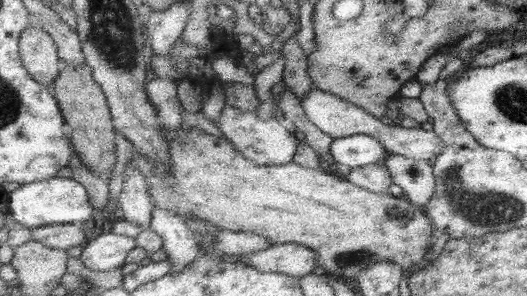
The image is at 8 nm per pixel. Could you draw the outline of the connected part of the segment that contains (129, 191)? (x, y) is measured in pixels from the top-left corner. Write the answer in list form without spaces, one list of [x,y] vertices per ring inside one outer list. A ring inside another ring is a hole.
[[[131,163],[125,166],[124,174],[125,181],[119,195],[124,220],[141,225],[143,231],[151,229],[156,204],[149,191],[149,181],[141,173],[141,169],[133,167]]]

